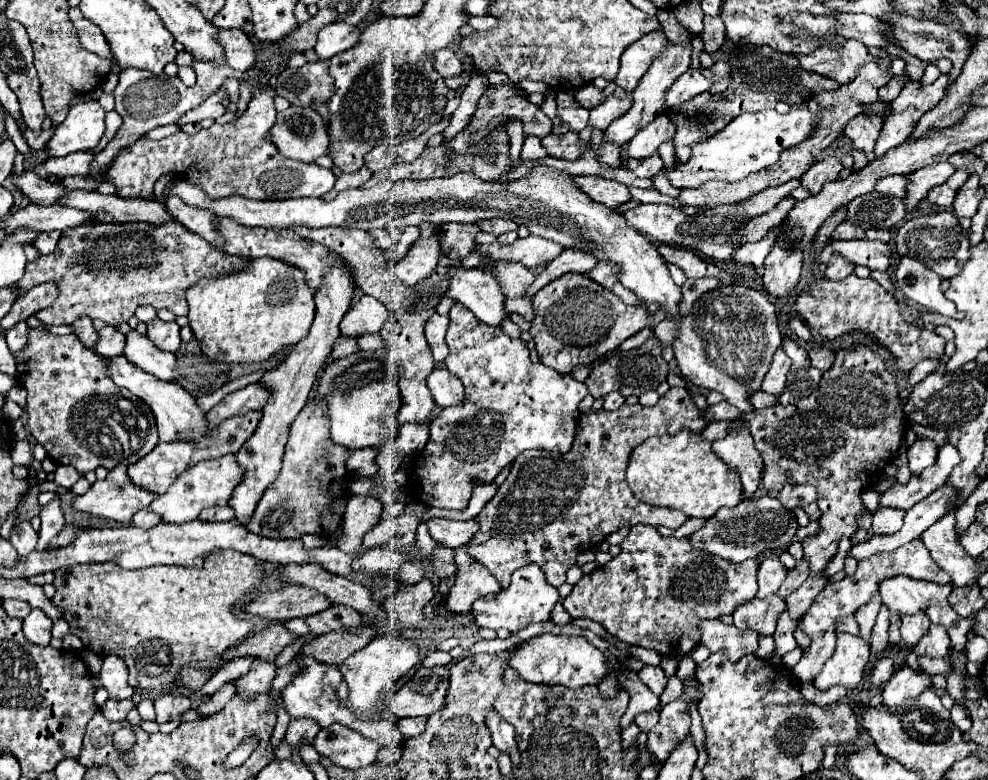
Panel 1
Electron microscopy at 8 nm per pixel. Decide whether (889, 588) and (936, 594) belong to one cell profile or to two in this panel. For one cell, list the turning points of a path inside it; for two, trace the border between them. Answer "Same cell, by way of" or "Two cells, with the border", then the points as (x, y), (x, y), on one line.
Same cell, by way of (908, 585)

